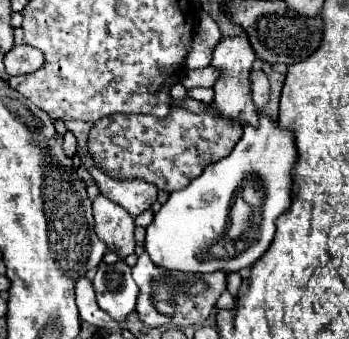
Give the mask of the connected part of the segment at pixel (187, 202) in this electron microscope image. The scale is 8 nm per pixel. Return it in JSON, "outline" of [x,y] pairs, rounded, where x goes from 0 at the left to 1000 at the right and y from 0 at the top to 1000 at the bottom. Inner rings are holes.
{"outline":[[[742,333],[742,375],[725,381],[719,369],[702,369],[696,404],[685,410],[685,422],[673,428],[662,457],[650,457],[645,469],[633,469],[622,481],[605,481],[582,504],[582,516],[553,528],[530,558],[490,569],[479,599],[456,617],[456,628],[444,628],[438,658],[421,670],[421,699],[415,699],[415,740],[427,746],[433,770],[467,799],[524,799],[524,805],[610,805],[610,799],[662,805],[662,799],[691,799],[696,788],[719,788],[771,735],[782,693],[788,693],[794,640],[828,617],[834,546],[840,546],[834,499],[845,487],[845,457],[851,457],[851,440],[840,422],[840,392],[811,386],[765,339]],[[679,587],[696,587],[725,622],[725,634],[719,634],[725,646],[708,652],[713,664],[702,664],[702,670],[725,670],[725,676],[702,676],[702,681],[713,681],[708,687],[713,717],[702,729],[691,729],[691,746],[679,746],[673,758],[656,758],[656,764],[610,758],[599,740],[650,681],[650,664],[662,652],[662,617]]]}

